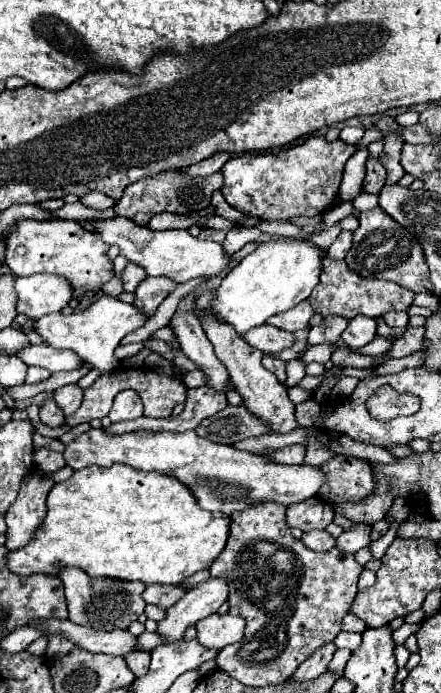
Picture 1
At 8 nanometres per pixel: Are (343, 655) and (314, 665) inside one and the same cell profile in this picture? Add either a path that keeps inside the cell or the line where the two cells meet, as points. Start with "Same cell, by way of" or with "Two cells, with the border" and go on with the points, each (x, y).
Two cells, with the border (328, 671), (329, 662), (331, 662), (333, 656), (335, 655), (335, 652), (338, 649)

